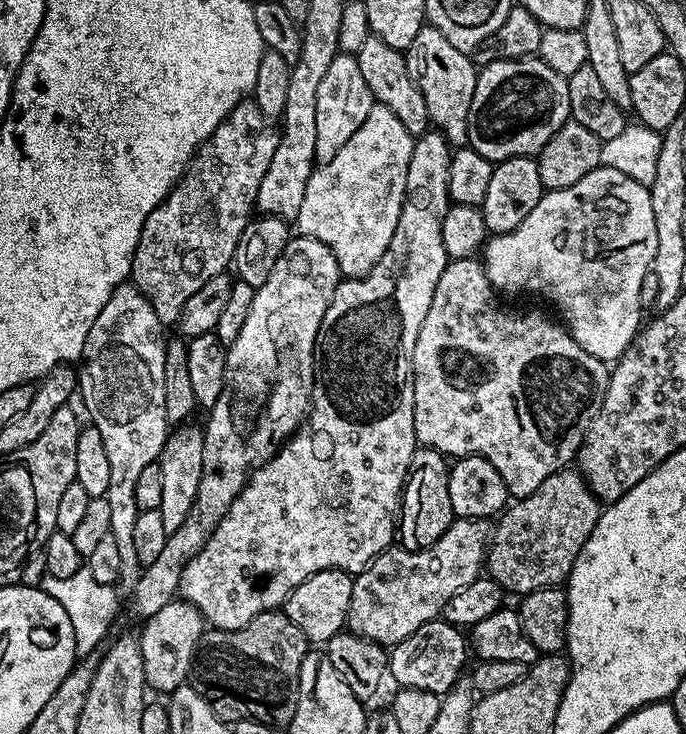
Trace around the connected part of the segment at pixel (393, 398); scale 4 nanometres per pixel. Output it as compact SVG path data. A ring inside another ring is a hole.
M429 130L415 137L410 154L402 214L398 218L398 230L394 230L394 238L390 242L386 254L382 254L380 261L373 266L367 276L341 279L338 290L334 290L334 298L330 298L326 318L322 318L322 326L316 339L318 355L316 358L316 381L312 387L312 406L308 409L304 423L296 429L295 436L289 436L261 468L253 471L236 501L228 508L227 514L217 522L216 529L209 534L208 541L198 549L194 558L190 558L190 562L182 570L179 599L193 604L213 629L238 630L242 626L246 626L246 622L250 622L250 618L263 612L279 609L288 599L289 594L299 584L306 582L306 578L310 578L310 574L318 574L318 570L341 568L343 572L359 574L372 563L375 556L380 555L385 548L393 543L394 533L398 528L398 509L402 499L404 481L408 479L408 467L412 461L412 455L416 453L418 447L414 434L414 374L412 373L414 342L418 342L418 334L422 330L426 310L430 310L430 298L434 298L434 286L438 286L438 278L442 278L442 270L449 261L446 250L442 246L442 218L450 203L448 183L450 182L452 153L453 149L447 138L438 131Z

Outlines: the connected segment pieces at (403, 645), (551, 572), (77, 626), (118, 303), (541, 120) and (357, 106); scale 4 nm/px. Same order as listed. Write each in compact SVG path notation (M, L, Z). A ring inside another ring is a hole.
M437 618L418 626L410 638L391 645L388 657L388 672L397 680L400 688L417 688L443 694L461 683L464 663L470 657L470 644L465 633L455 624Z
M567 467L560 472L550 474L550 478L546 478L542 486L534 490L534 494L509 503L495 521L486 553L487 575L491 576L494 582L498 582L508 594L512 592L523 594L539 588L555 588L563 585L572 573L572 567L582 546L586 546L586 538L590 538L601 511L601 501L597 500L595 494L589 490L587 482L579 471Z
M43 551L32 553L28 556L23 570L20 572L21 583L32 587L39 587L42 584L44 592L54 598L70 614L70 626L74 626L74 642L76 643L76 655L83 658L93 655L101 647L100 642L108 632L112 619L116 616L117 589L111 584L103 584L94 579L87 566L81 566L78 574L71 578L54 578L47 575ZM42 578L44 581L41 581ZM100 644L100 645L99 645Z
M119 284L114 294L110 294L106 306L102 306L98 318L94 318L94 326L90 326L90 334L86 334L84 349L78 361L78 400L80 396L85 410L88 411L87 419L98 430L98 434L102 434L102 446L106 446L106 459L110 461L110 486L107 495L110 502L110 534L118 546L118 584L124 590L130 590L136 585L142 571L138 554L134 554L134 522L138 511L134 502L134 485L138 482L138 474L142 474L146 466L159 461L160 451L170 431L164 405L166 340L165 337L160 337L160 331L162 325L158 314L154 314L152 303L138 291L135 284Z
M536 56L495 60L483 65L476 73L467 147L478 150L482 158L493 162L519 156L536 158L571 115L568 81L554 74L546 62Z
M337 54L318 85L315 113L318 135L314 141L317 161L323 162L334 158L334 154L338 154L338 150L342 150L346 142L350 142L350 137L357 132L358 126L366 122L373 106L370 86L366 86L366 78L362 78L362 69L358 66L355 55Z

